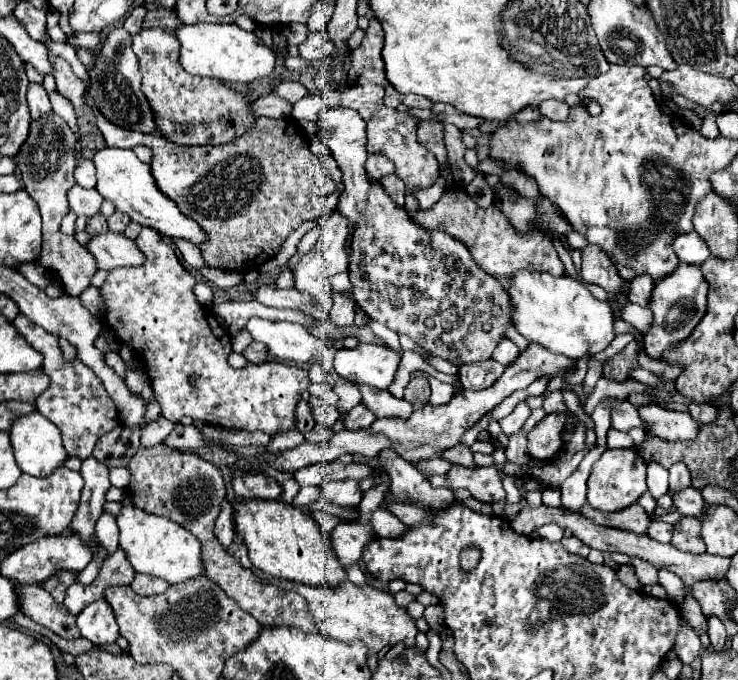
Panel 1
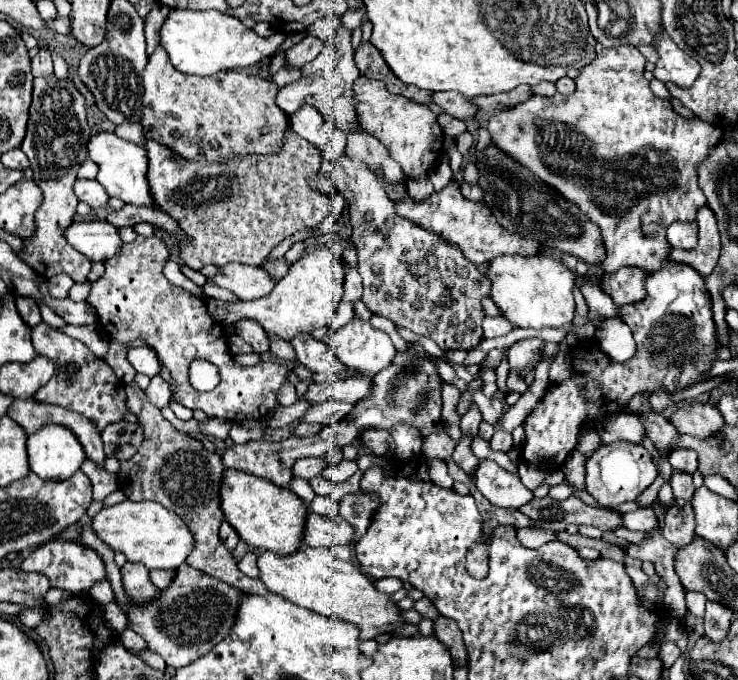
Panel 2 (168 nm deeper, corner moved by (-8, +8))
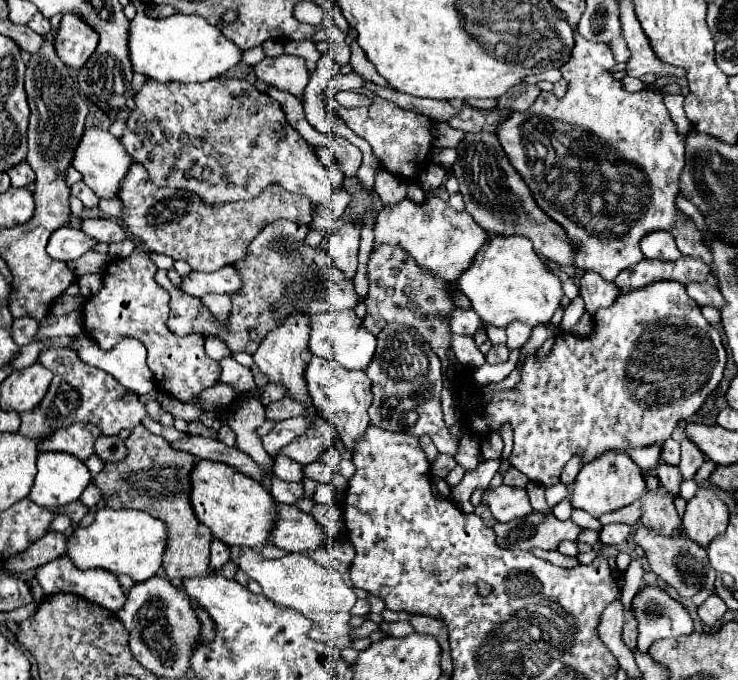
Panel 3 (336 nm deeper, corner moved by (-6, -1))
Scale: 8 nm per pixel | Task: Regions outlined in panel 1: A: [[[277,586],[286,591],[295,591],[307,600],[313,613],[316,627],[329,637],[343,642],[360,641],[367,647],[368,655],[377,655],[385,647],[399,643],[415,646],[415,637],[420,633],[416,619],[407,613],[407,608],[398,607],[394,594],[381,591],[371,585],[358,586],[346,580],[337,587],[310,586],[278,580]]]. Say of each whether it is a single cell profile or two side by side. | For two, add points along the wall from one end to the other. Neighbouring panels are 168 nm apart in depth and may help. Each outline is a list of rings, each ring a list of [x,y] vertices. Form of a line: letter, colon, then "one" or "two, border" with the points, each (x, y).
A: one

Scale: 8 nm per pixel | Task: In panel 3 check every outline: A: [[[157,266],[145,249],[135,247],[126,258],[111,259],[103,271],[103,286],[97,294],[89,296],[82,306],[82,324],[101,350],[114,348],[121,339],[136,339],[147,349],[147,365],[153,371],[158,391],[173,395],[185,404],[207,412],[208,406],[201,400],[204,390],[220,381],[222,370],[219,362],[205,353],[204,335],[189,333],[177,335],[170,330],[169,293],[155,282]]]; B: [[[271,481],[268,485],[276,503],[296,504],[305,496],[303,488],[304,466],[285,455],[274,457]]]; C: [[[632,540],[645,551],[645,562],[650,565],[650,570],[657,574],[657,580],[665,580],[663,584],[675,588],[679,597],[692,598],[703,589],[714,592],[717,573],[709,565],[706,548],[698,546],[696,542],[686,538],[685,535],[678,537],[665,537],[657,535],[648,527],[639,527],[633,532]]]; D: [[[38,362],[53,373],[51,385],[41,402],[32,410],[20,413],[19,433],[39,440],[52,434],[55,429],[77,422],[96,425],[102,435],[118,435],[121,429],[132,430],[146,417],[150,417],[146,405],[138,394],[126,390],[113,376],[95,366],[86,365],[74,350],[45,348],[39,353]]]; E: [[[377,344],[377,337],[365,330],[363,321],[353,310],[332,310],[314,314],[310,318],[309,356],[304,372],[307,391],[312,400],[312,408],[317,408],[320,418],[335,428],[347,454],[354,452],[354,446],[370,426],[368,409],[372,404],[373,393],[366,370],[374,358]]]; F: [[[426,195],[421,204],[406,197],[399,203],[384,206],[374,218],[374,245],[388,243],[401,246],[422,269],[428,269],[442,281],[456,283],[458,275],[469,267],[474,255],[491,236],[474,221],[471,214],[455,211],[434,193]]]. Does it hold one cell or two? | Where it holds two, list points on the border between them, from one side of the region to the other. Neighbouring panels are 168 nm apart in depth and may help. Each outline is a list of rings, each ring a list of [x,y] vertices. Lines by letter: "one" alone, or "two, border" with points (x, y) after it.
A: one
B: two, border (273, 475), (284, 481), (298, 481), (301, 483)
C: one
D: one
E: two, border (309, 355), (313, 354), (335, 361), (346, 369), (361, 369), (365, 371)
F: one

